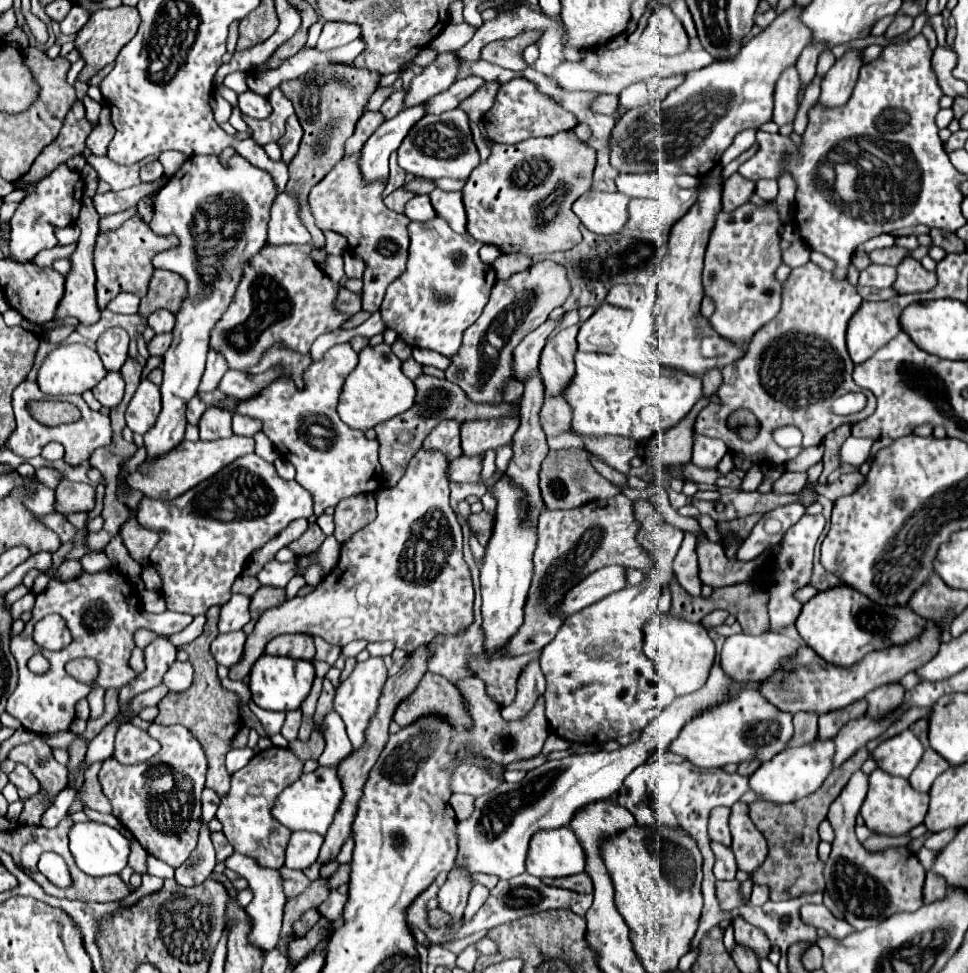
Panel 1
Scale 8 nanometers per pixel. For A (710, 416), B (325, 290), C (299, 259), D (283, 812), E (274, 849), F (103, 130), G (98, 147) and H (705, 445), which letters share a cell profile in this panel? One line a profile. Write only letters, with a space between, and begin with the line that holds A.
A
B C
D
E
F G
H

